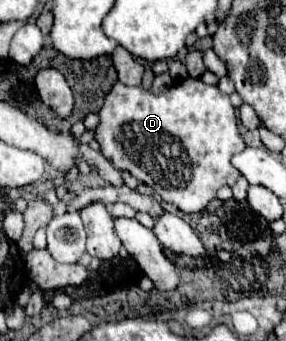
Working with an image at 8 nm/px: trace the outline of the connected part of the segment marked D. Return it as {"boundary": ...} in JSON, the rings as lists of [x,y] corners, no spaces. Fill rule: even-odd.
{"boundary":[[[187,78],[163,94],[155,96],[145,92],[141,86],[125,86],[115,82],[99,110],[101,124],[97,126],[97,140],[101,144],[101,154],[111,160],[117,170],[129,170],[137,180],[147,186],[155,186],[159,196],[177,206],[185,214],[199,214],[215,198],[221,186],[233,186],[241,172],[233,168],[233,154],[245,150],[245,142],[239,134],[237,116],[229,102],[229,96],[219,92],[217,86],[207,86],[201,80]]]}

